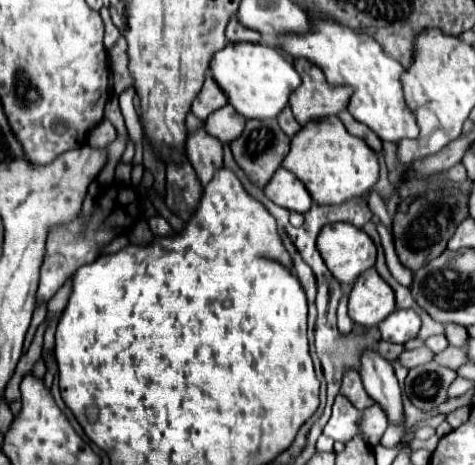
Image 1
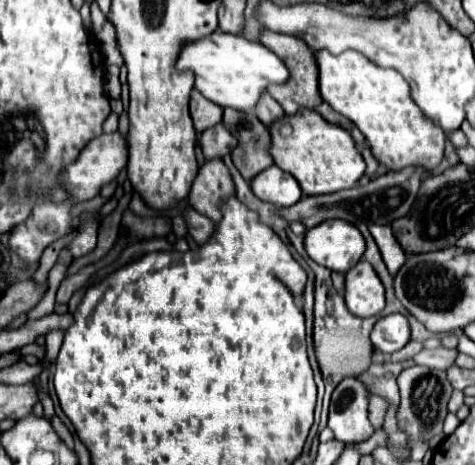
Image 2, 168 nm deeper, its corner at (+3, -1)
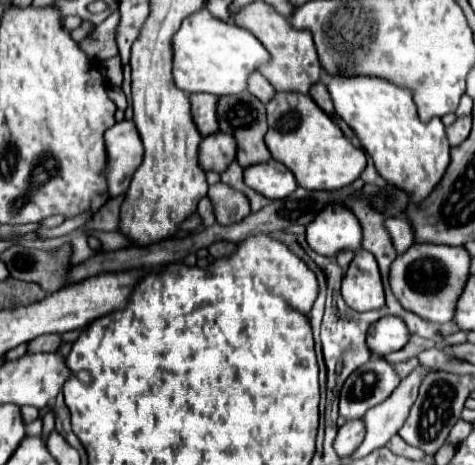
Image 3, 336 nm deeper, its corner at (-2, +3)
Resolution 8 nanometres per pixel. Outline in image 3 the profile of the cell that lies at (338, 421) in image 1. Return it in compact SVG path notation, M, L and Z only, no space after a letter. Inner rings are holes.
M372 357L372 361L364 363L362 367L358 367L344 383L342 391L340 391L340 417L344 417L346 421L356 421L362 419L362 415L370 409L380 405L382 401L386 401L390 397L390 393L398 387L400 377L396 375L396 371L386 363L384 357Z

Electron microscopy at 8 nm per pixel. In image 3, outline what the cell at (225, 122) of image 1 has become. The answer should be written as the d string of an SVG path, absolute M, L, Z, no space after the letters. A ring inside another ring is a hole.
M216 131L202 139L198 153L202 169L222 173L236 157L236 139L230 133Z

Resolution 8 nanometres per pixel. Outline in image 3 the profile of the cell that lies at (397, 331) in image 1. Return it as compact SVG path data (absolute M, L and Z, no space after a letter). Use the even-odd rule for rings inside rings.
M382 317L372 323L368 329L366 343L374 355L386 357L392 351L402 349L410 339L410 331L406 331L406 323L398 317Z

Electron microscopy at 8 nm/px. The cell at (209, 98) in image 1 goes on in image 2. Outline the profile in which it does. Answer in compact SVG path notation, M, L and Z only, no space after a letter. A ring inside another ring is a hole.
M191 91L191 119L197 133L203 133L209 127L215 127L223 117L223 109L205 99L199 91Z

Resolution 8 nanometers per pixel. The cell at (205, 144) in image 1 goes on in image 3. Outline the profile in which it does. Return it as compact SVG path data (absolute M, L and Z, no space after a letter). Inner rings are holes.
M218 181L210 185L208 197L214 205L214 215L220 225L232 225L242 221L250 213L250 203L244 193L232 189L230 185Z

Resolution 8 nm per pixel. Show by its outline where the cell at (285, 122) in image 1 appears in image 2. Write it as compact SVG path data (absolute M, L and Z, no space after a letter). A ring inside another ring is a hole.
M263 91L261 99L255 105L255 113L261 119L261 123L265 123L269 127L275 119L279 119L283 115L283 109L281 109L281 105L267 91Z

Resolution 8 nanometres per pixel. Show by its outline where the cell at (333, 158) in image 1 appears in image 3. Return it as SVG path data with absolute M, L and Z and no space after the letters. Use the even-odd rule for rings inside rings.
M276 93L276 97L268 105L266 147L276 161L284 163L294 173L298 185L310 191L342 189L354 183L366 167L366 153L344 137L342 129L332 123L332 119L310 99L310 95L296 97Z

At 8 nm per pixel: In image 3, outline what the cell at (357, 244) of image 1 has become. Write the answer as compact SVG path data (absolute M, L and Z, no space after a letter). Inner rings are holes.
M328 205L326 211L320 211L318 217L306 227L306 239L308 245L318 253L326 257L334 257L340 251L358 251L362 243L362 227L358 227L358 219L354 219L354 213L340 205Z

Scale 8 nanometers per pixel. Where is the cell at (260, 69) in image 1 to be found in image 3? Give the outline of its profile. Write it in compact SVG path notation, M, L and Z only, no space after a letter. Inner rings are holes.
M200 9L198 13L186 17L182 21L182 27L174 35L174 83L186 93L214 93L218 97L222 95L238 95L248 89L248 77L262 65L270 61L270 53L266 47L244 27L238 27L228 21L214 19L206 9Z

